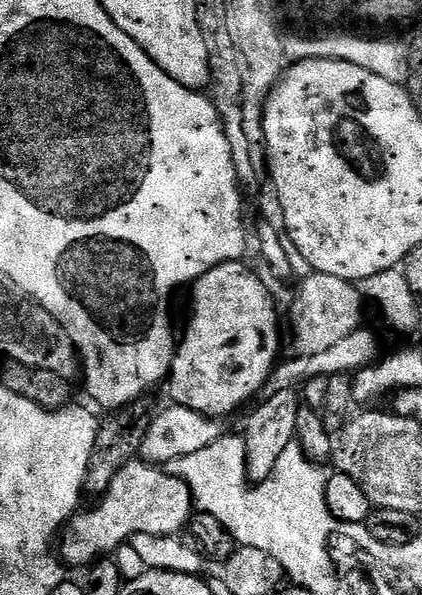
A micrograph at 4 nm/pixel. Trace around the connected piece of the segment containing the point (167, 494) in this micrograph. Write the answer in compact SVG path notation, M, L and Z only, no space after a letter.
M138 458L124 466L116 478L112 478L112 486L108 486L106 493L95 504L98 504L95 508L71 516L61 533L60 556L67 565L92 564L107 554L114 554L132 536L172 536L181 533L181 528L183 531L189 525L194 508L188 485L180 478L168 475L161 467Z

